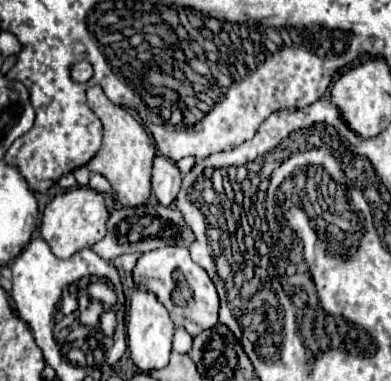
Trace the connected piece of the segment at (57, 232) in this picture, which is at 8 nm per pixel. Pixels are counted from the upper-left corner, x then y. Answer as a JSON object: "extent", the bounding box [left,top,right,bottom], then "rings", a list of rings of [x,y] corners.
{"extent":[41,186,109,258],"rings":[[[75,186],[63,194],[57,194],[45,206],[41,218],[41,236],[57,258],[69,258],[83,248],[91,248],[95,242],[99,242],[107,232],[107,220],[109,210],[105,204],[105,196],[91,188]]]}

